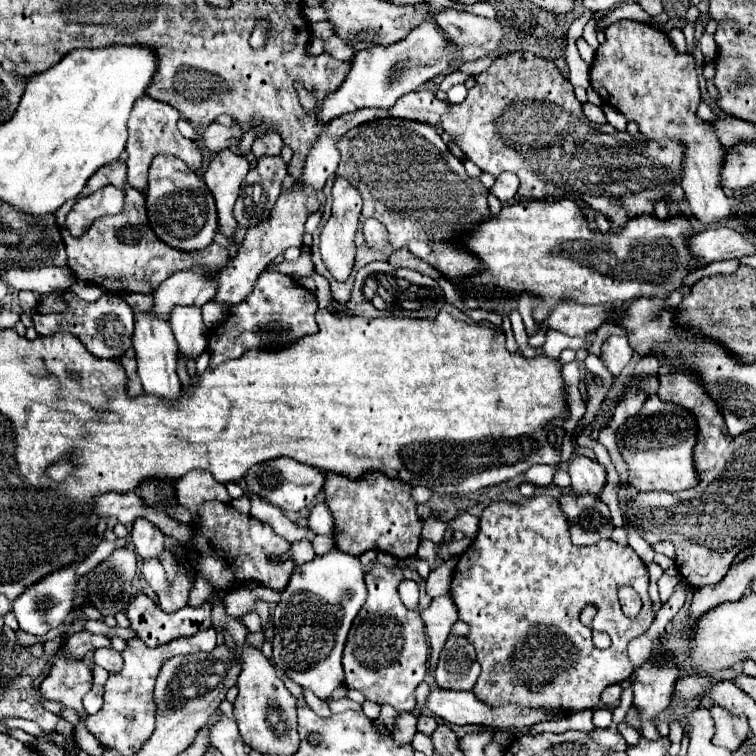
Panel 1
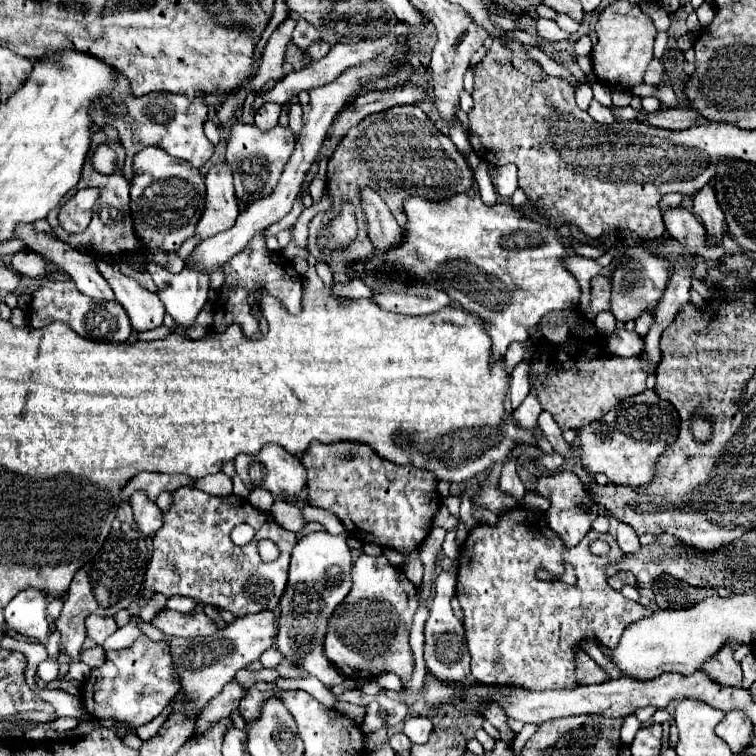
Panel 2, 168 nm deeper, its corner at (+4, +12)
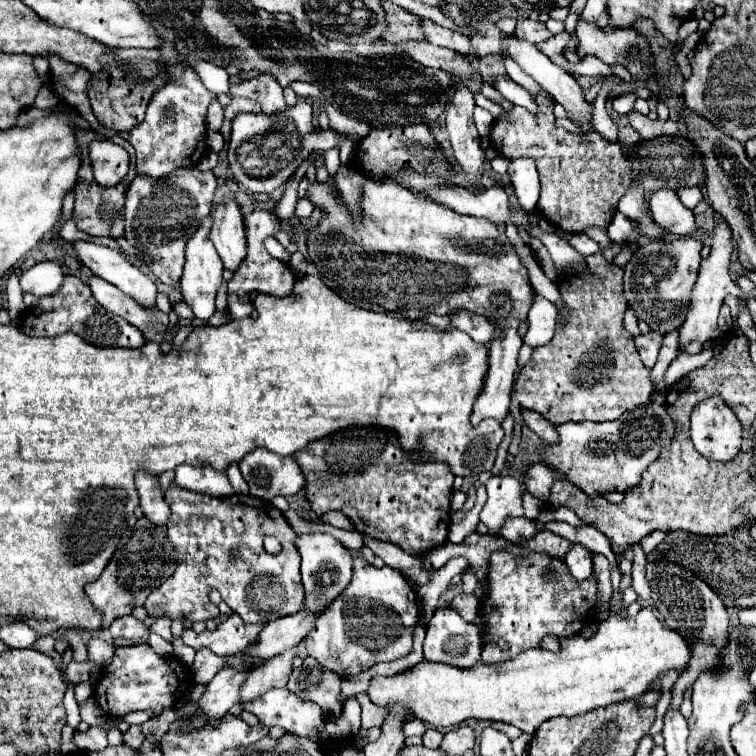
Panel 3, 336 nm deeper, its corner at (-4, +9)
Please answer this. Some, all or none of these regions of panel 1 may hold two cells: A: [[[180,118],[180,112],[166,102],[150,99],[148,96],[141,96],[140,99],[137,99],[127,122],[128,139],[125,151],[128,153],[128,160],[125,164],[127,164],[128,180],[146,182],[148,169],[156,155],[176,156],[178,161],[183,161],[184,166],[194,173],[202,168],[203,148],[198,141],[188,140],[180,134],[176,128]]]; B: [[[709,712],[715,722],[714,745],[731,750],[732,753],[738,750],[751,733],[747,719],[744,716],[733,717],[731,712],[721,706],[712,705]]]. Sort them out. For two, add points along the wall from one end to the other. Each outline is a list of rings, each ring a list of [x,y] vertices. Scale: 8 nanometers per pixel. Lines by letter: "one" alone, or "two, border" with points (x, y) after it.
A: one
B: one

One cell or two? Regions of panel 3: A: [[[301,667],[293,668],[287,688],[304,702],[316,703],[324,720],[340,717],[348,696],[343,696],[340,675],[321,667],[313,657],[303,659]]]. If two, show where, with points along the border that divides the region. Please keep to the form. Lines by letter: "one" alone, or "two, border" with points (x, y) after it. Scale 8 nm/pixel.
A: one

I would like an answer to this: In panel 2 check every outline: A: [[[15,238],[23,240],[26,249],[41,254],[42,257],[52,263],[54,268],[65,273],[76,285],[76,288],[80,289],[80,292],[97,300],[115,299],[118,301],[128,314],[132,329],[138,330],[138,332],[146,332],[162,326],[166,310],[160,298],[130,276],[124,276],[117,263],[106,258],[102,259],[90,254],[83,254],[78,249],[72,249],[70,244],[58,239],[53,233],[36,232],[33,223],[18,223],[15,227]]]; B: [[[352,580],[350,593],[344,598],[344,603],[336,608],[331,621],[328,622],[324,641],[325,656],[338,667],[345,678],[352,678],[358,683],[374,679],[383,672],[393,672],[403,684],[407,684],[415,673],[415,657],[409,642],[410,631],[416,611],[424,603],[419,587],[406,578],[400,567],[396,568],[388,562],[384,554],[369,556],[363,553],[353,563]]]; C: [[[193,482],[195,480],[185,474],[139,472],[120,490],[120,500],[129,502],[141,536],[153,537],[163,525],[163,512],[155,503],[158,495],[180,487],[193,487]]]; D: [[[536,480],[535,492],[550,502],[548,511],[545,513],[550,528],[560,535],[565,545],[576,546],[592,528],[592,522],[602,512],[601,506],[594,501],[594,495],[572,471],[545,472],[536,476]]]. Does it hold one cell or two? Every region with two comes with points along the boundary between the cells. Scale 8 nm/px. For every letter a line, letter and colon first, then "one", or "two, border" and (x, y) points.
A: two, border (95, 257), (96, 268), (103, 275), (115, 298)
B: one
C: two, border (129, 501), (130, 497), (138, 490), (154, 501)
D: one

